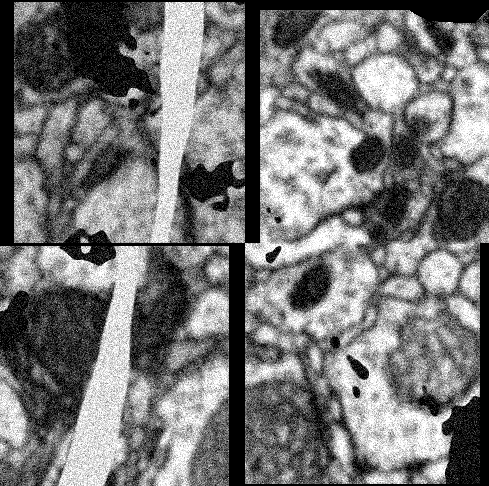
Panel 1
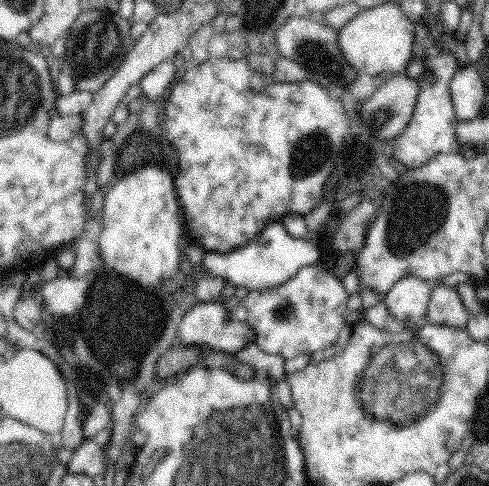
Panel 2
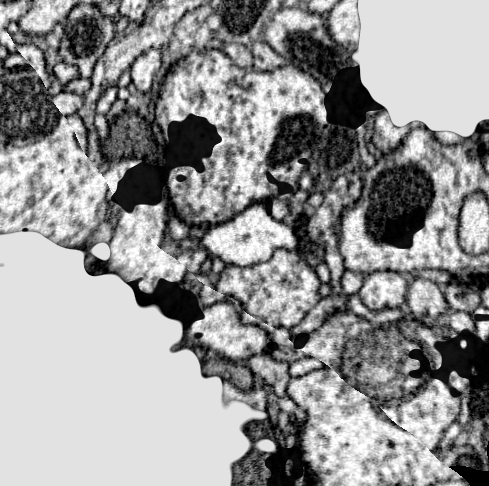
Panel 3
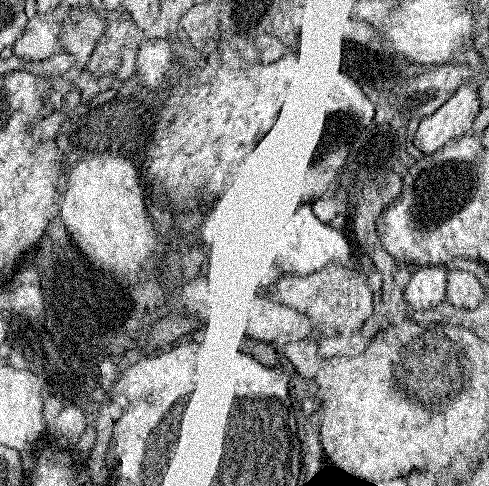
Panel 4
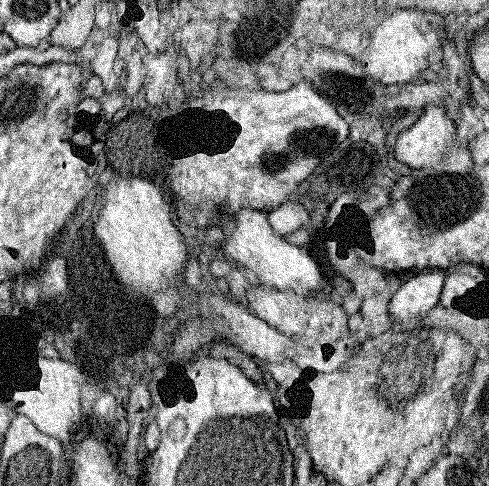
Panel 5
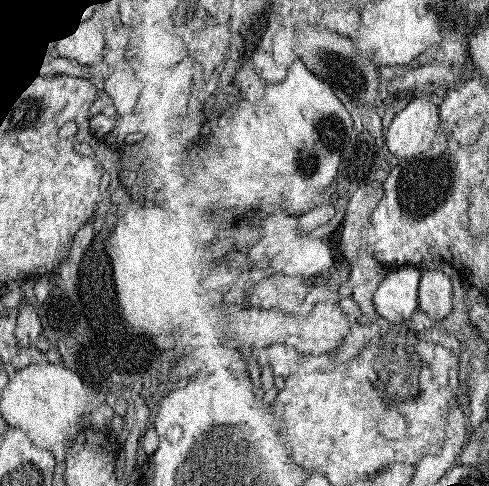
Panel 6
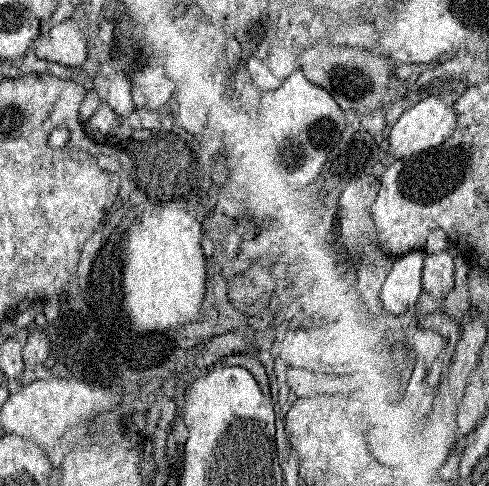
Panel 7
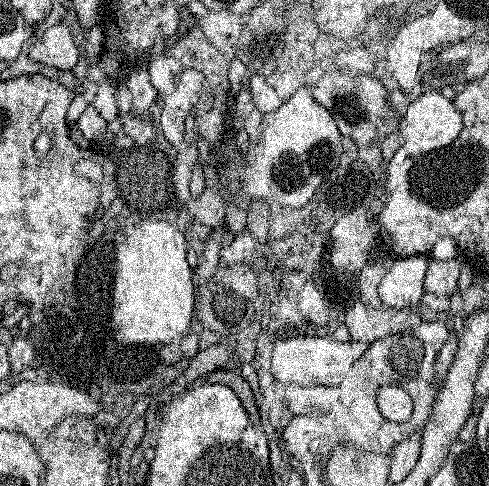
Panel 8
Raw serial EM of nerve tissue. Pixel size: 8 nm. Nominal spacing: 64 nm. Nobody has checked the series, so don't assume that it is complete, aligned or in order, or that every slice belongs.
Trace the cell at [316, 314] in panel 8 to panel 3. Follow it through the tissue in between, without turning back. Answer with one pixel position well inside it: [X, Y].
[250, 238]

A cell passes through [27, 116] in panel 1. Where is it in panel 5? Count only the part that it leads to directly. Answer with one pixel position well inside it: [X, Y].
[110, 102]

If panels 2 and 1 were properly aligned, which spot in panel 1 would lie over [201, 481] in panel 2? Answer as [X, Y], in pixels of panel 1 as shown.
[223, 461]

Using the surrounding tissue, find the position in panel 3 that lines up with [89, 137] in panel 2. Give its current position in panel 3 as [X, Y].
[82, 120]

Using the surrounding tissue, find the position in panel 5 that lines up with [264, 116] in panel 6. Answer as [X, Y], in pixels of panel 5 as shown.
[246, 114]

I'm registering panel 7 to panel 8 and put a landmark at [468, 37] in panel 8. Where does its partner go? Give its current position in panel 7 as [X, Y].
[473, 48]

